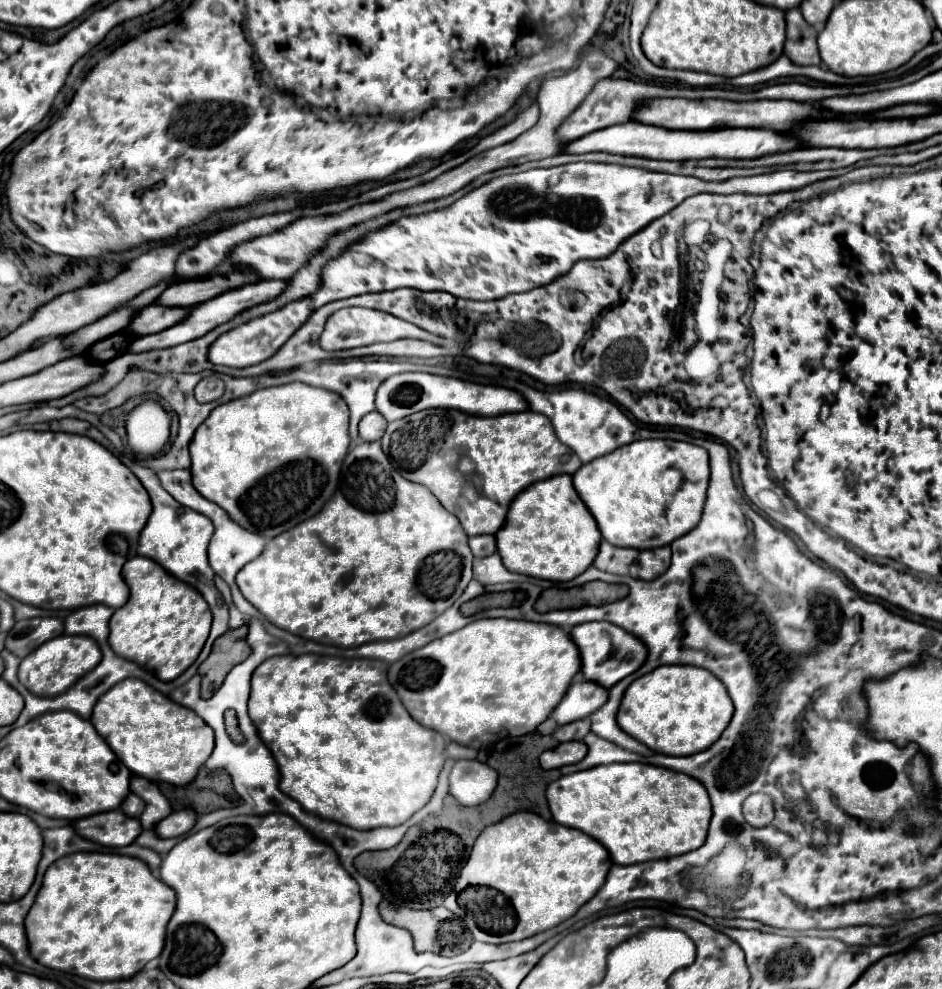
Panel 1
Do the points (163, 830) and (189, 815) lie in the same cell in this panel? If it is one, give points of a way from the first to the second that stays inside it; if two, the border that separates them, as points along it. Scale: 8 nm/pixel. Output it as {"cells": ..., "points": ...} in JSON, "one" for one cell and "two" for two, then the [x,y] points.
{"cells":"one","points":[[167,825]]}

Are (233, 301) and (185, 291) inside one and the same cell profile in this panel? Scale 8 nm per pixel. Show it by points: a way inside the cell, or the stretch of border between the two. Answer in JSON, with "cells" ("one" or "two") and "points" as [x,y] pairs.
{"cells":"two","points":[[189,309],[192,309],[195,305],[206,303],[206,300],[222,295],[222,292],[231,291],[246,284],[258,283],[259,281]]}

